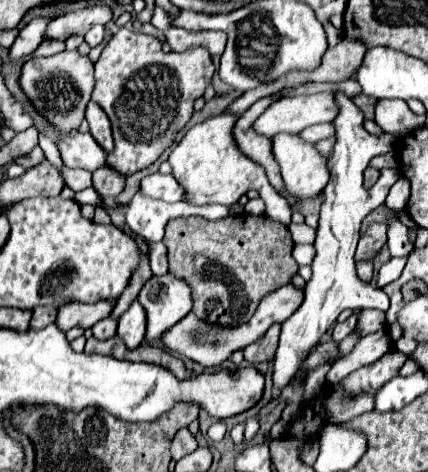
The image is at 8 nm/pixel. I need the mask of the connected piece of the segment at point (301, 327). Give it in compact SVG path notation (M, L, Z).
M337 92L339 102L339 116L335 118L337 128L337 142L333 148L333 156L327 160L331 180L325 186L325 202L321 206L321 220L317 228L315 238L315 250L317 256L313 260L313 278L305 288L305 300L299 306L299 310L283 324L281 340L275 356L275 368L273 368L273 384L277 388L285 388L289 380L295 376L299 362L309 354L309 350L321 340L321 336L327 332L329 326L335 324L337 316L345 310L357 310L357 308L375 308L375 310L387 310L389 298L383 290L367 286L359 280L355 272L355 248L359 240L359 226L361 220L373 212L377 206L385 202L385 196L391 186L401 176L398 168L389 168L380 171L376 184L369 190L363 188L363 170L369 166L369 160L385 154L393 148L395 136L384 132L381 136L369 134L363 128L363 114L353 104L351 98L347 98L343 92Z

